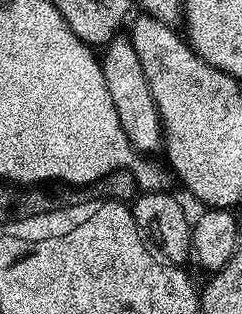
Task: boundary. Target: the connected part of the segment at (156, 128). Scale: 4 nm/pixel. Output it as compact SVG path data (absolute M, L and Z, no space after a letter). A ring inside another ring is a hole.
M117 35L107 42L100 53L104 83L116 107L116 116L120 119L120 127L124 127L124 135L128 135L128 143L139 155L154 155L163 148L162 120L156 107L156 99L152 99L152 91L148 87L148 75L144 75L144 67L140 67L140 58L136 55L136 47L132 47L129 36Z

